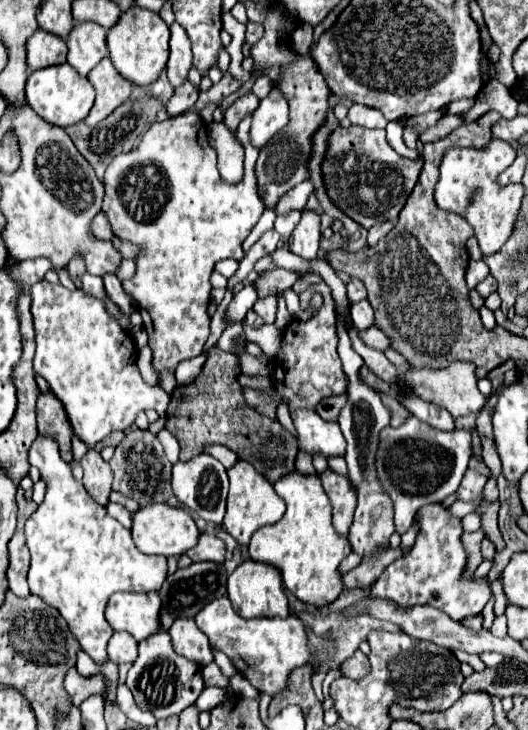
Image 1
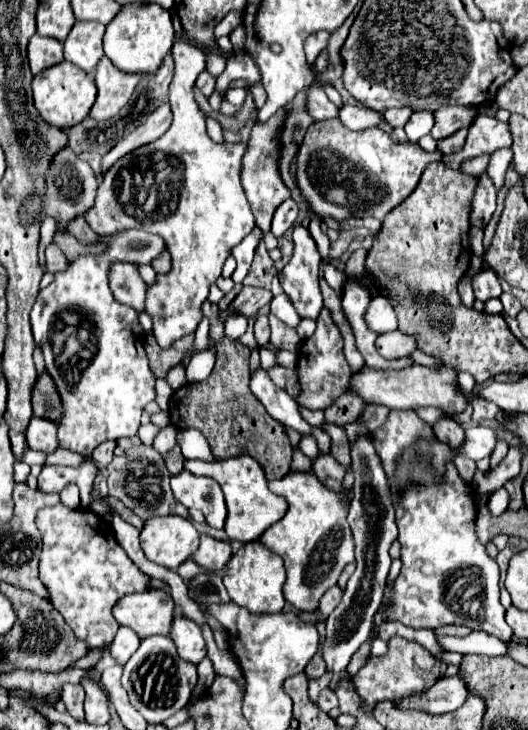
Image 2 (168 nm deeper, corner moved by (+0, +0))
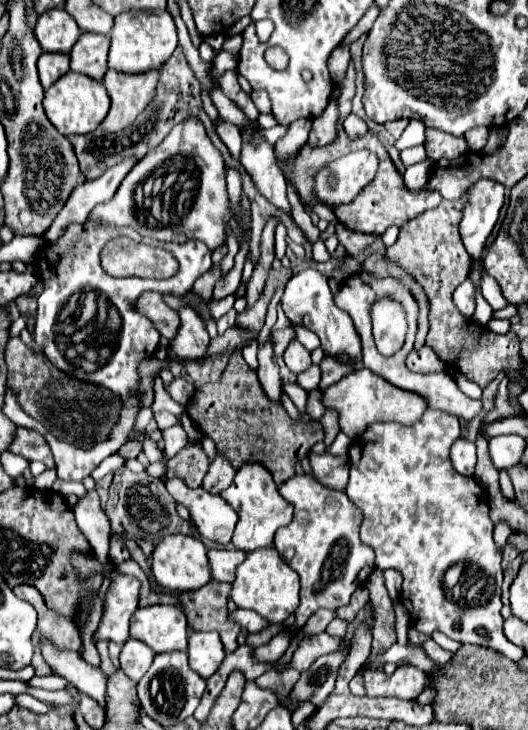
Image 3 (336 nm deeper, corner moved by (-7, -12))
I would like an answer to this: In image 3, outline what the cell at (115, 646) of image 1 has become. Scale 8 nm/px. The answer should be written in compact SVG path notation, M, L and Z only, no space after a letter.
M129 638L125 644L123 644L123 650L121 650L121 656L119 656L119 670L125 672L131 680L139 680L147 668L151 666L151 660L153 660L153 652L151 648L147 648L143 642L137 642L133 638Z

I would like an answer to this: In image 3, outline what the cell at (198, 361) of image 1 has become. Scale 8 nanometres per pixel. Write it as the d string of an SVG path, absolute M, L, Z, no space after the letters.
M179 378L179 380L173 380L171 384L169 384L169 388L167 388L167 392L173 396L173 400L175 402L179 402L179 404L187 404L187 400L193 396L193 392L195 392L195 386L191 384L191 382L187 382L185 378Z

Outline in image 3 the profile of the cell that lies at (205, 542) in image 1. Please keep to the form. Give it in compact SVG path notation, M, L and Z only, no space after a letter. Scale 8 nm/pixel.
M209 550L209 566L211 566L211 578L217 582L233 582L235 580L235 568L245 560L245 552L241 550Z

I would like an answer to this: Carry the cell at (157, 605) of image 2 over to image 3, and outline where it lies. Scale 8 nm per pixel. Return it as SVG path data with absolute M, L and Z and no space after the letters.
M175 606L137 608L131 618L131 638L145 642L153 652L187 648L187 618Z

